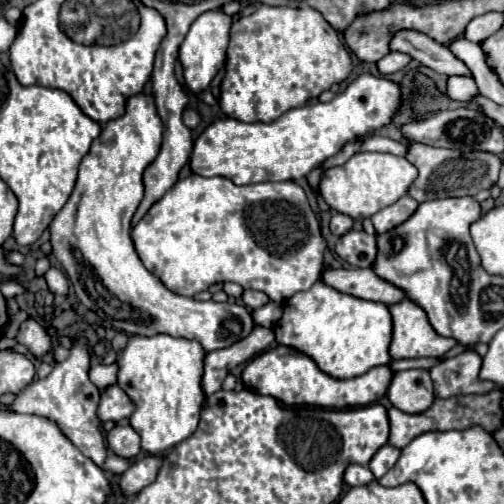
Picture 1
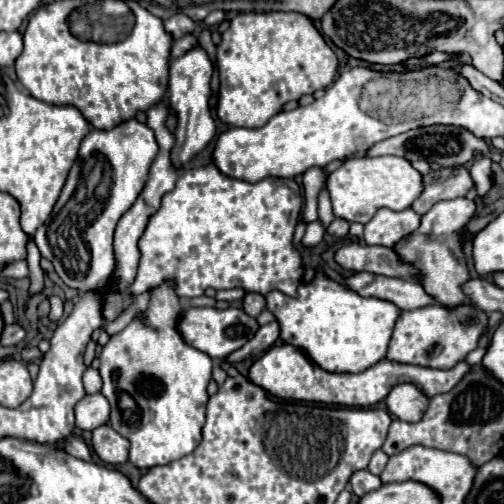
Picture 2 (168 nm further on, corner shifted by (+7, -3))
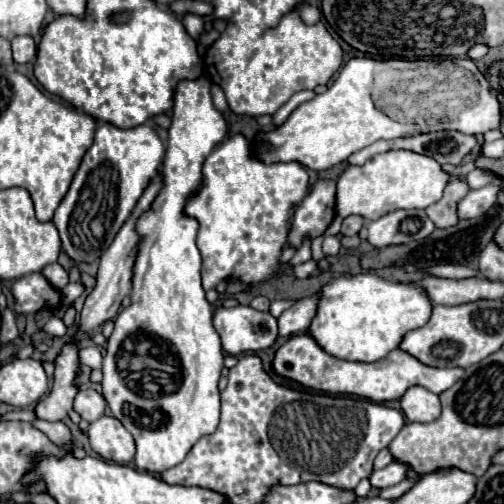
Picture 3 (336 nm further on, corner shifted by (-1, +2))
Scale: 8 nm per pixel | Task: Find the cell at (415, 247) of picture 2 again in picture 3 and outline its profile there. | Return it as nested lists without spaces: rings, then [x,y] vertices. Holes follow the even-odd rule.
[[[490,183],[482,189],[476,189],[476,191],[468,191],[468,195],[458,203],[456,207],[456,215],[458,219],[468,219],[468,217],[480,217],[484,215],[496,201],[498,197],[498,185],[496,183]]]

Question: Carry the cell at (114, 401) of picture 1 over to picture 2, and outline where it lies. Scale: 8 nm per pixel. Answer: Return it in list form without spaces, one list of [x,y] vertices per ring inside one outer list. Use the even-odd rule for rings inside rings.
[[[100,392],[88,394],[74,406],[74,414],[76,414],[76,426],[80,430],[94,430],[102,424],[108,424],[110,404]]]

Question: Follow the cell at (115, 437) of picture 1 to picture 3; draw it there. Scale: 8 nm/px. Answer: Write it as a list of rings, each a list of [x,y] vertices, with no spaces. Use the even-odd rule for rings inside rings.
[[[102,415],[88,427],[90,447],[106,461],[128,463],[134,459],[134,439],[116,417]]]

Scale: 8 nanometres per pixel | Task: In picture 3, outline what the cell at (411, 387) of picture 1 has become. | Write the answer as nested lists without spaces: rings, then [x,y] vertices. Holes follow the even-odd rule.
[[[414,385],[410,387],[400,399],[402,411],[408,421],[428,423],[440,415],[440,399],[436,393],[428,391],[426,387]]]

